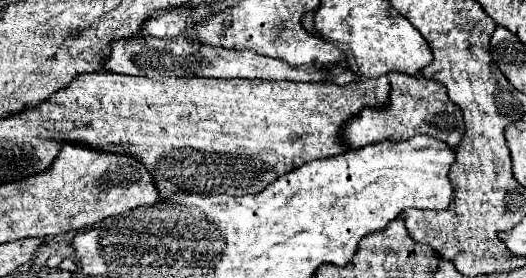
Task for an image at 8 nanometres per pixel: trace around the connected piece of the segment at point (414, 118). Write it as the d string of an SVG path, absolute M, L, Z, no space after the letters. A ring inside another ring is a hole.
M389 73L391 81L391 99L385 109L369 109L365 107L357 117L353 117L347 127L343 129L343 139L349 143L351 149L359 149L371 143L381 141L403 141L415 135L429 135L437 137L451 147L457 147L463 137L463 117L459 107L447 97L447 91L441 83L425 79L425 77L411 77L403 73Z

